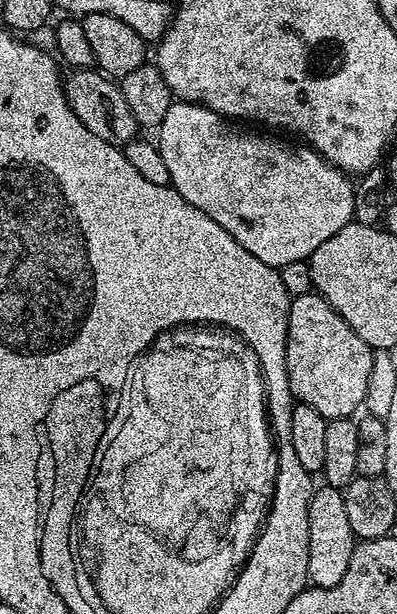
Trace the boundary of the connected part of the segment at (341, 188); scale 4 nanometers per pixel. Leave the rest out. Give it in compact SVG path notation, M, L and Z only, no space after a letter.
M171 102L164 121L156 128L158 152L160 157L164 157L164 166L168 169L169 186L178 191L180 197L184 197L184 201L188 201L188 205L196 205L196 209L200 209L200 213L208 213L208 217L212 217L212 221L216 221L216 225L220 225L220 229L224 229L237 243L244 245L244 249L248 249L248 253L252 253L252 257L264 261L264 265L280 269L284 265L309 260L313 251L320 249L320 245L324 245L324 241L328 241L328 237L340 233L340 229L344 229L344 225L348 225L354 219L355 184L352 182L351 176L331 165L323 155L317 155L310 147L305 145L289 147L286 143L277 143L276 140L265 139L262 135L249 135L248 132L237 131L234 127L237 126L231 125L223 116L218 115L212 109L203 107L201 103Z

